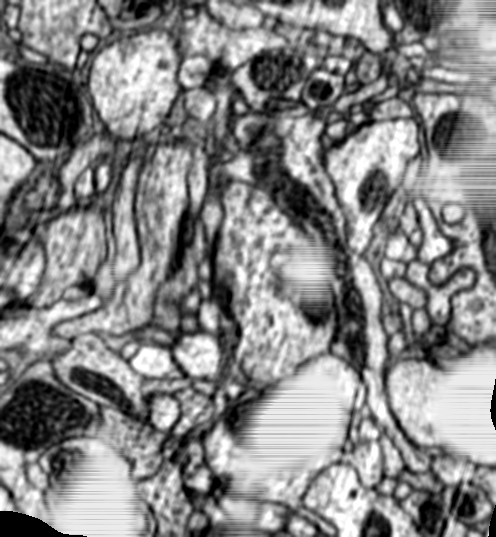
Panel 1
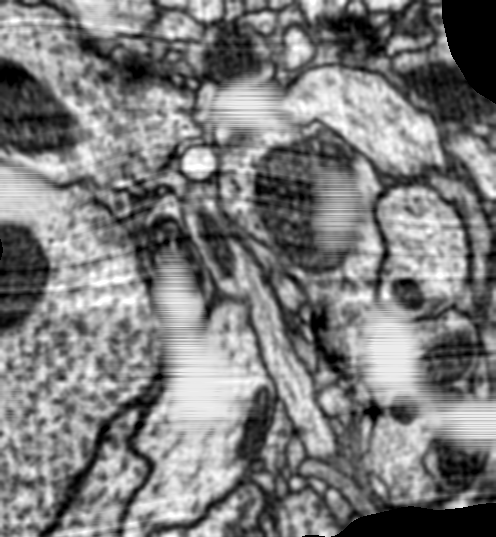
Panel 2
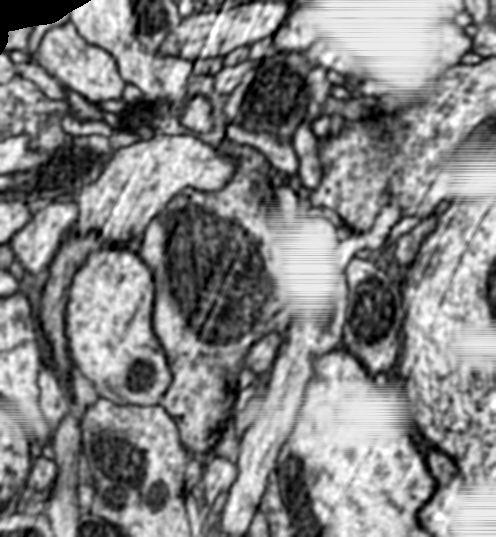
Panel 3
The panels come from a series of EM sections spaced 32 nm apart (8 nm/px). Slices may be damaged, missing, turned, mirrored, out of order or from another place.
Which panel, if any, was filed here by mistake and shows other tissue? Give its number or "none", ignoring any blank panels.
1

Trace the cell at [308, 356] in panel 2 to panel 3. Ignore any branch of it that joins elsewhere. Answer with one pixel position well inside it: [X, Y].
[243, 421]

